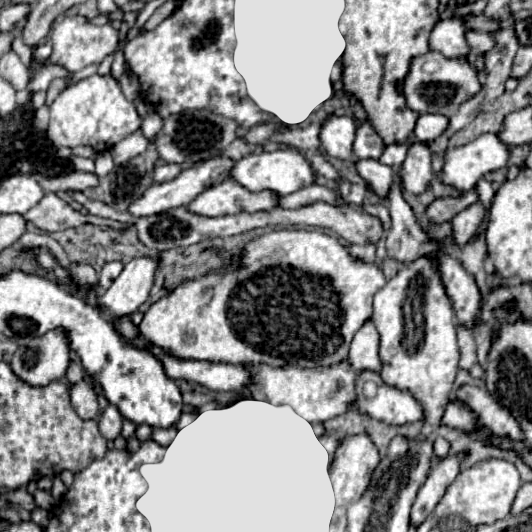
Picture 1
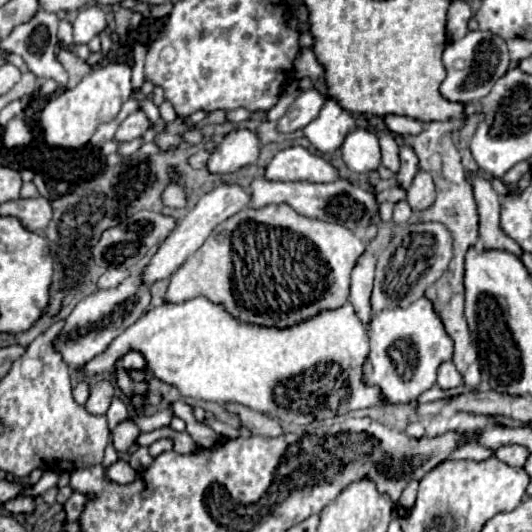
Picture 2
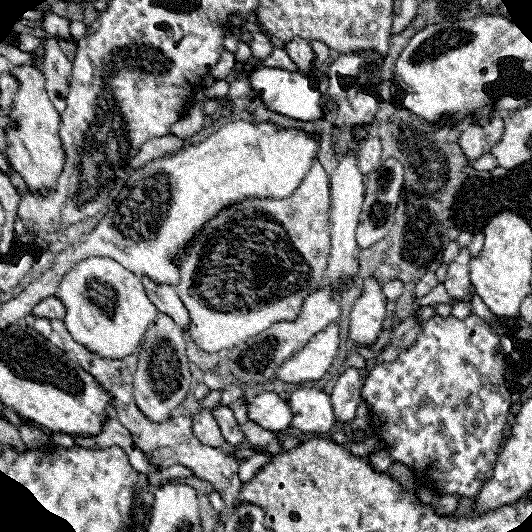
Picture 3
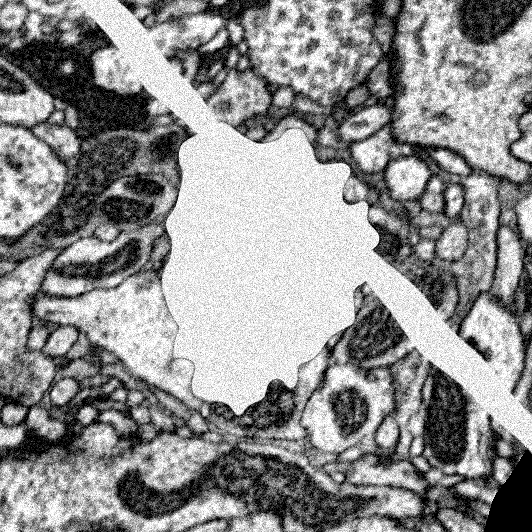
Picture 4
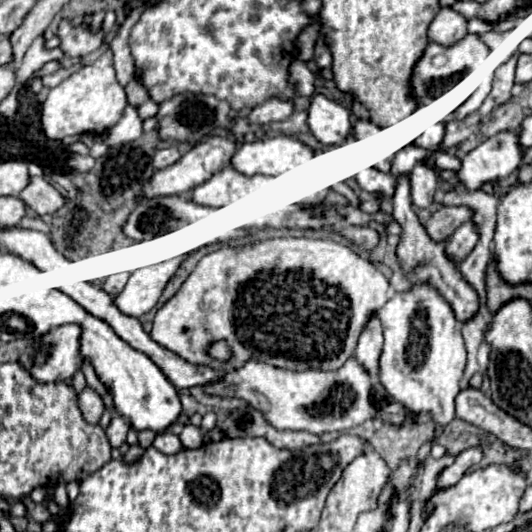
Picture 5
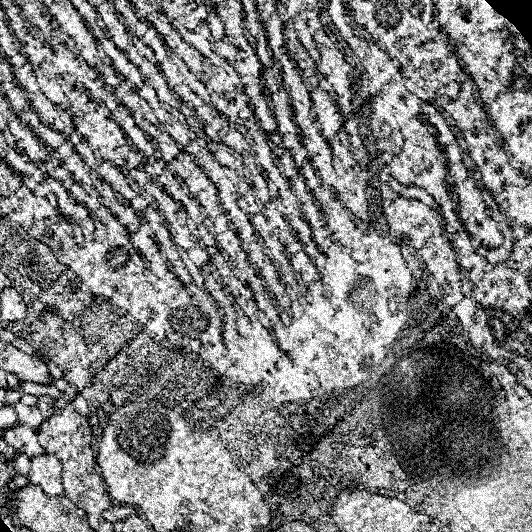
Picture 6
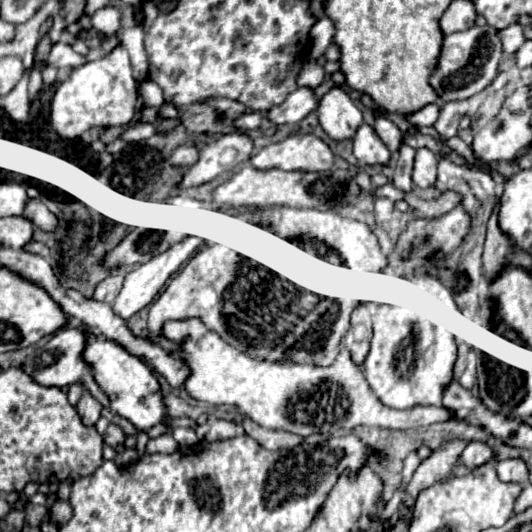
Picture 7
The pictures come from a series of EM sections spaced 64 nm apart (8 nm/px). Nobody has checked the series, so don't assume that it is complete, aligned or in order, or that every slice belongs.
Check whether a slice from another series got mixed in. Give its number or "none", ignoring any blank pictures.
6

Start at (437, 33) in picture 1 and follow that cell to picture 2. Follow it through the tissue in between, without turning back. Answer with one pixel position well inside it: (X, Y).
(460, 12)

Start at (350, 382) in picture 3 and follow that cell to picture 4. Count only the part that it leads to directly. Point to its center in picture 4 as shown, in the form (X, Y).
(368, 122)

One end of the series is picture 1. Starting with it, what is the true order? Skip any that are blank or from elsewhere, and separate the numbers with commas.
1, 5, 7, 3, 2, 4

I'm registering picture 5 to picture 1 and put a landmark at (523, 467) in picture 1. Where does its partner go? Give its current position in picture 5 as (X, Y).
(526, 473)

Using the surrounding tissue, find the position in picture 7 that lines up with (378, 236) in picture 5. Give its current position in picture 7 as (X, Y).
(378, 211)

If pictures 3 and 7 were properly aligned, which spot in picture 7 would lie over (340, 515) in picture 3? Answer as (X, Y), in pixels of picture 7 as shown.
(385, 18)

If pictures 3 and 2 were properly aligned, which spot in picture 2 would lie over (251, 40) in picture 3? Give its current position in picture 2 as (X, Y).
(125, 443)

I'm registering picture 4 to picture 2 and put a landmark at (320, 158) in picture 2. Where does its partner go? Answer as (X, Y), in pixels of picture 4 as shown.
(357, 180)

